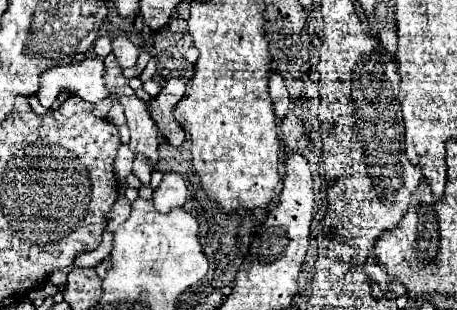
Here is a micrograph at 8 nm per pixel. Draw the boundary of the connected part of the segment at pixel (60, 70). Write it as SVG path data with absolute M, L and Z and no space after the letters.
M98 58L52 66L40 74L38 100L44 108L50 108L60 92L70 92L86 102L96 104L110 94L102 82L102 74L104 64Z

